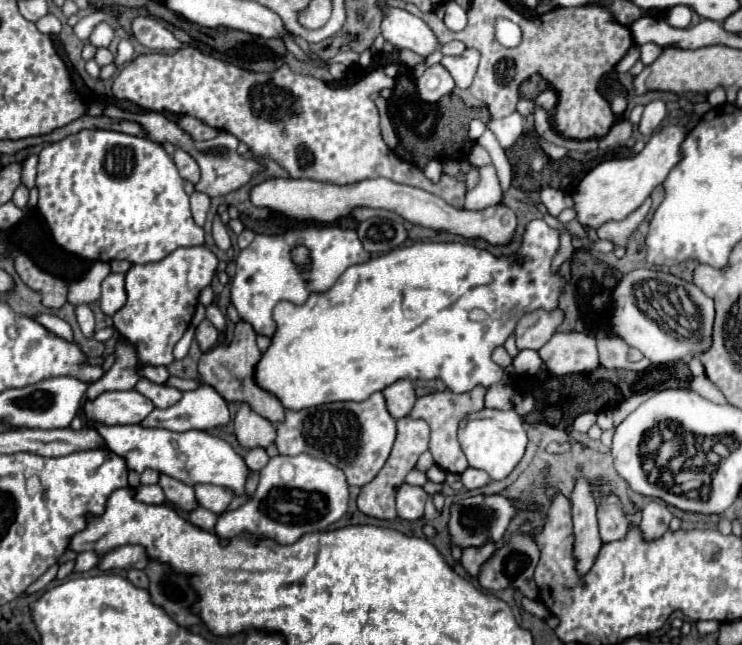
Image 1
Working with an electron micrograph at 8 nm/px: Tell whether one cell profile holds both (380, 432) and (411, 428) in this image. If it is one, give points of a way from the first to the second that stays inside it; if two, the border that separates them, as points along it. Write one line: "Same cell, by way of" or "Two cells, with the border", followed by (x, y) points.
Two cells, with the border (360, 488), (373, 481), (387, 462), (396, 439), (396, 420)

